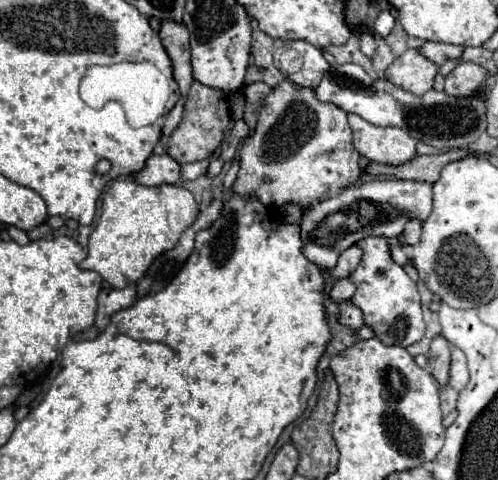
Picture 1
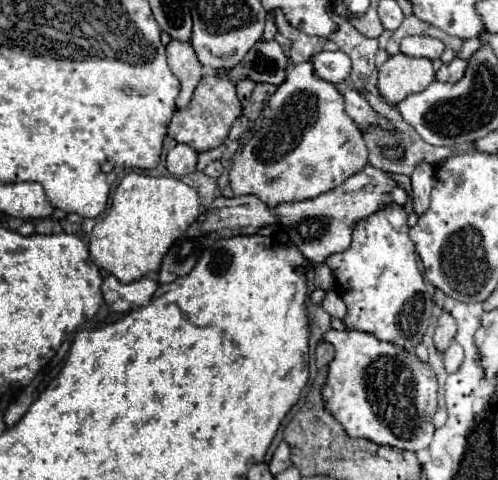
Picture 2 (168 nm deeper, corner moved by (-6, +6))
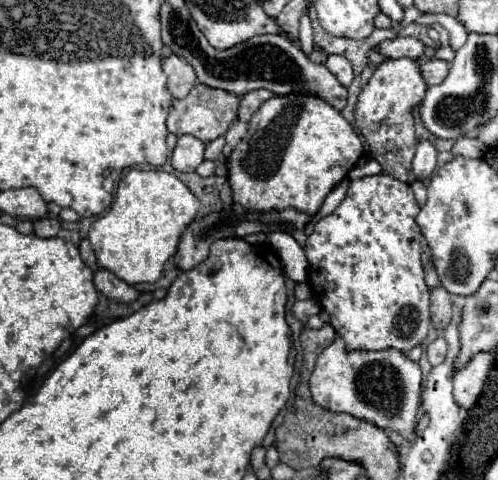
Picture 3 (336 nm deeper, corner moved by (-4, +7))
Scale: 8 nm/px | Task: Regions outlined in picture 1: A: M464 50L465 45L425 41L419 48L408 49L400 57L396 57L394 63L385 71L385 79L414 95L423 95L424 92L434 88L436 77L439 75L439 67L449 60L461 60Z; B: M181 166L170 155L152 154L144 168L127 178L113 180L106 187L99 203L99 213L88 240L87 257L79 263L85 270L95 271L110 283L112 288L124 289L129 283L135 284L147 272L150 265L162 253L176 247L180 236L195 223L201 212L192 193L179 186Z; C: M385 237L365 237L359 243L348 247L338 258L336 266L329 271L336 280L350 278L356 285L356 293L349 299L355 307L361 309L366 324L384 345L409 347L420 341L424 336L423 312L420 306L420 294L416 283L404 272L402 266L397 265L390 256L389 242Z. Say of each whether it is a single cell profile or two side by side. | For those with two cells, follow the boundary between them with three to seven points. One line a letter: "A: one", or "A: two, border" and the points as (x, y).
A: two, border (419, 48), (418, 50), (438, 67)
B: two, border (129, 177), (139, 184), (146, 186), (162, 183), (178, 184)
C: two, border (357, 243), (362, 254), (357, 266), (348, 275), (349, 277)

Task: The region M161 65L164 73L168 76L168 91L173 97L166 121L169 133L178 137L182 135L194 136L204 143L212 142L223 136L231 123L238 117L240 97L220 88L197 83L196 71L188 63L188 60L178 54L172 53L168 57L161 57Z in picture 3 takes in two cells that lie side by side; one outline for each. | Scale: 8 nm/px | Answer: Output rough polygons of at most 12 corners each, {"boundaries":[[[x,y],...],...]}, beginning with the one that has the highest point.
{"boundaries":[[[161,57],[173,99],[188,96],[198,81],[188,60]],[[196,83],[173,99],[167,129],[204,143],[237,119],[240,97]]]}

